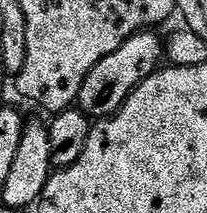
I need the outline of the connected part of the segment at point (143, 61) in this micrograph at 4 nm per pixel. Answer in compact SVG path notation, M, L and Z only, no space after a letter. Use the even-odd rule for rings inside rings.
M153 30L139 31L138 34L128 37L116 53L108 53L104 61L99 61L96 69L84 77L84 85L80 85L80 93L76 104L77 110L90 116L91 120L110 119L124 105L124 101L138 88L149 75L159 70L164 59L164 43L154 36Z

